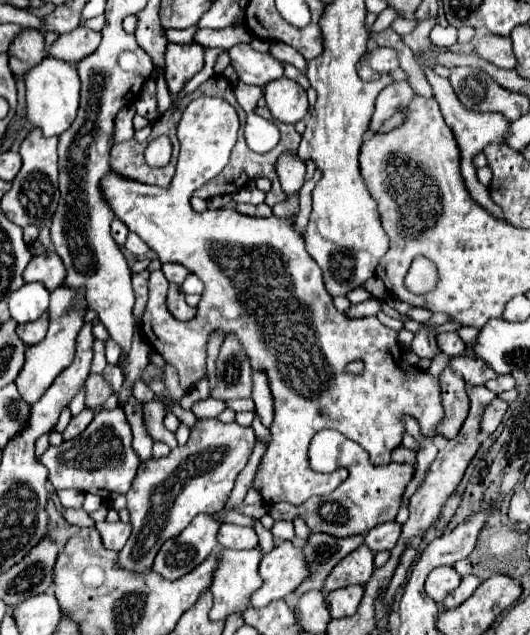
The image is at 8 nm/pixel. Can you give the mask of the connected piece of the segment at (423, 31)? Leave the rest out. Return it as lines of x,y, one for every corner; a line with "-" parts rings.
424,18
424,20
416,20
416,28
406,34
402,40
406,42
406,46
410,46
410,50
414,52
414,58
420,59
422,53
432,47
430,40
430,31
438,23
438,18

